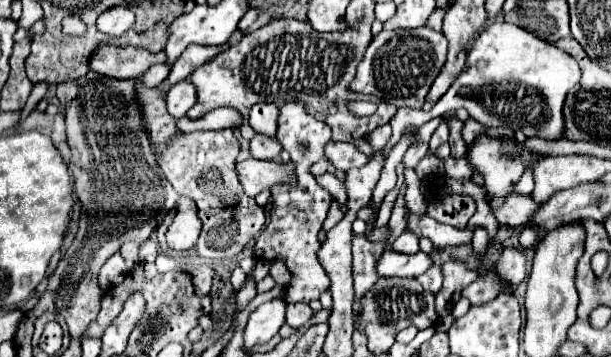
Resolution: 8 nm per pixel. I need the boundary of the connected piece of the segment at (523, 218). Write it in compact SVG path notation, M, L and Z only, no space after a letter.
M511 193L509 199L505 201L503 207L495 209L493 215L497 217L499 223L511 225L511 227L535 227L533 215L539 209L539 203L533 201L531 195L519 195Z

